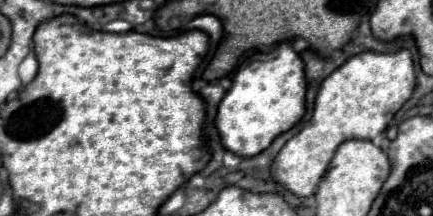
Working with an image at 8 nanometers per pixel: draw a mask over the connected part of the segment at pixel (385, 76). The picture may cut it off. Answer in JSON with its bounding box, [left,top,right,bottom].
[271,49,415,197]

